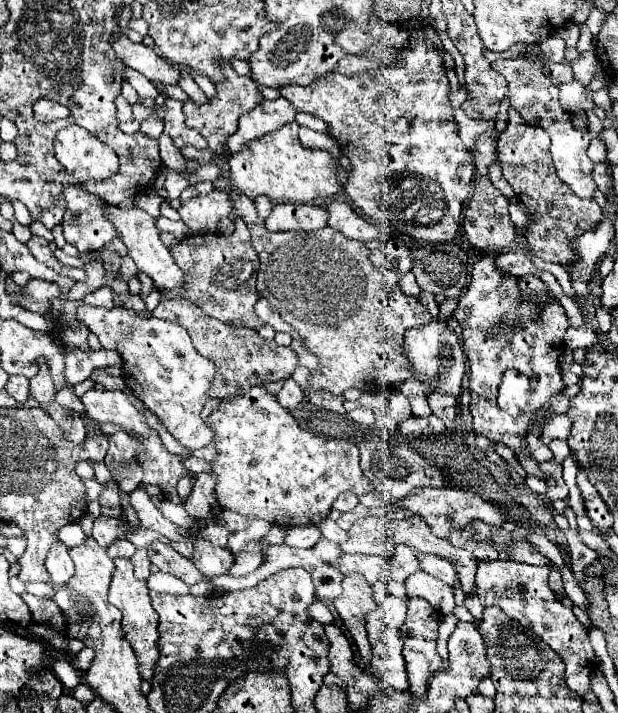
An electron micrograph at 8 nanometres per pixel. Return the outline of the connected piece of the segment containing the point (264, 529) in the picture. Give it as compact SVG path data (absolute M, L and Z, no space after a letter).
M222 511L220 517L218 517L218 521L230 531L226 549L234 557L240 555L240 551L248 545L248 541L258 541L258 539L262 539L270 531L270 525L266 521L248 519L248 517L236 515L232 511Z

